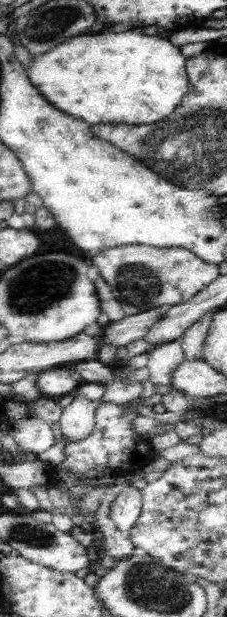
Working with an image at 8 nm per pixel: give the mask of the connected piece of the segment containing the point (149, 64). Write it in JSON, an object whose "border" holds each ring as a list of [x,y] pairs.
{"border":[[[140,29],[130,31],[102,30],[96,34],[74,35],[50,51],[32,55],[34,61],[28,67],[30,81],[52,104],[87,121],[90,125],[101,123],[154,123],[170,115],[183,95],[188,91],[186,57],[169,38],[162,35],[148,36]]]}

